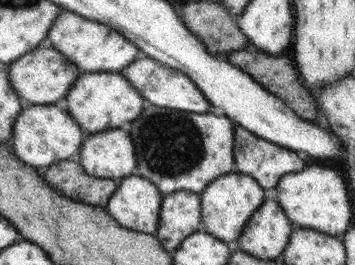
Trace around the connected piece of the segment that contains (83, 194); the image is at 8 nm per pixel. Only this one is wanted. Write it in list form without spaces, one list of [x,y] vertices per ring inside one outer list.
[[[76,158],[55,162],[41,170],[49,187],[69,199],[105,207],[116,193],[119,182],[113,179],[101,179],[89,175]]]

